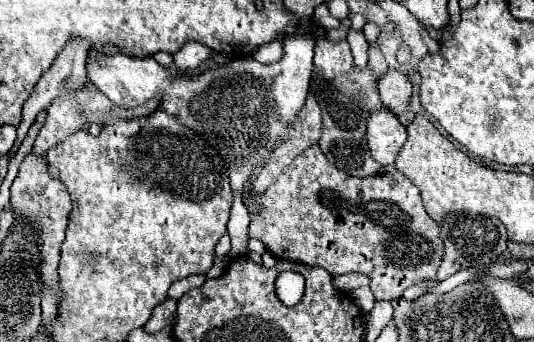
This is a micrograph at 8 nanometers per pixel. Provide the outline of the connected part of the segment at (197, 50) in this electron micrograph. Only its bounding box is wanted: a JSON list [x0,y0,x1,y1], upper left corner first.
[173,43,211,71]

